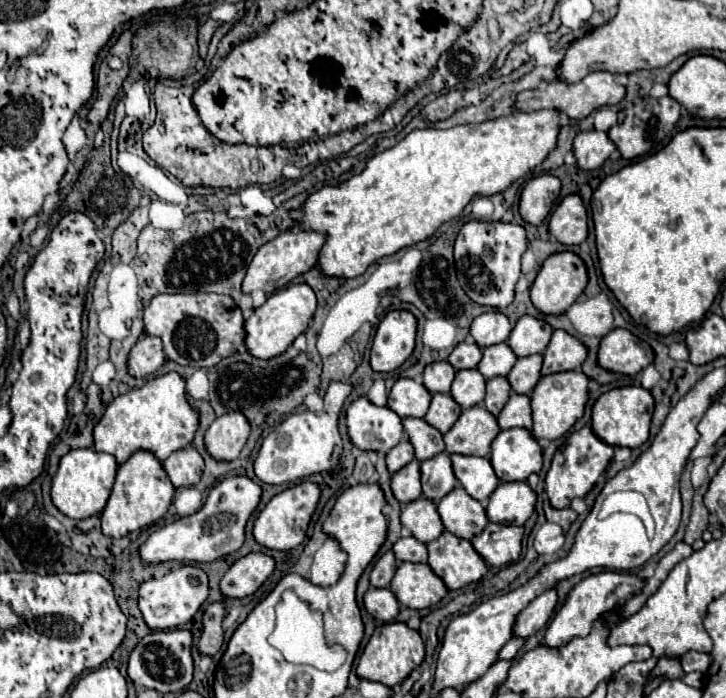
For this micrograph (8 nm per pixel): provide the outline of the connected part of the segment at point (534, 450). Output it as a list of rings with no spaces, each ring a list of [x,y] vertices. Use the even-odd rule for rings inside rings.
[[[502,430],[490,452],[490,464],[502,482],[524,482],[542,468],[542,448],[528,430]]]

